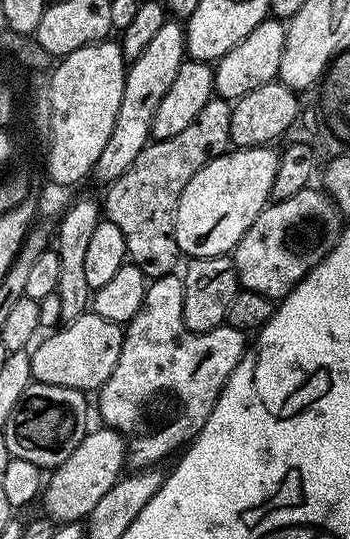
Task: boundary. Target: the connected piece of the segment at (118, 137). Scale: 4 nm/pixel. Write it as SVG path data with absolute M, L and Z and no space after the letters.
M167 18L164 26L154 35L152 42L144 49L140 58L129 61L124 82L124 98L120 98L120 110L116 110L116 126L112 126L112 134L108 134L108 143L100 158L96 158L93 179L103 180L103 185L109 186L151 143L154 130L156 110L160 106L160 100L176 82L176 74L180 70L182 61L187 59L186 54L186 30L177 19Z

